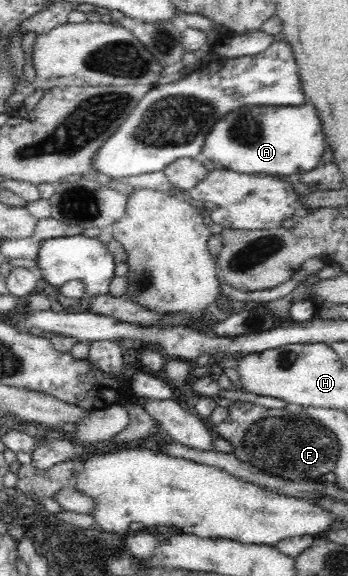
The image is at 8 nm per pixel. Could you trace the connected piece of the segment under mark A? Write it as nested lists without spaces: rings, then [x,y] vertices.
[[[304,103],[302,106],[247,106],[246,108],[228,113],[220,118],[204,140],[201,155],[212,160],[217,168],[231,170],[240,174],[276,174],[277,176],[290,176],[304,174],[314,170],[321,163],[322,154],[326,150],[324,133],[317,110],[312,104]]]

